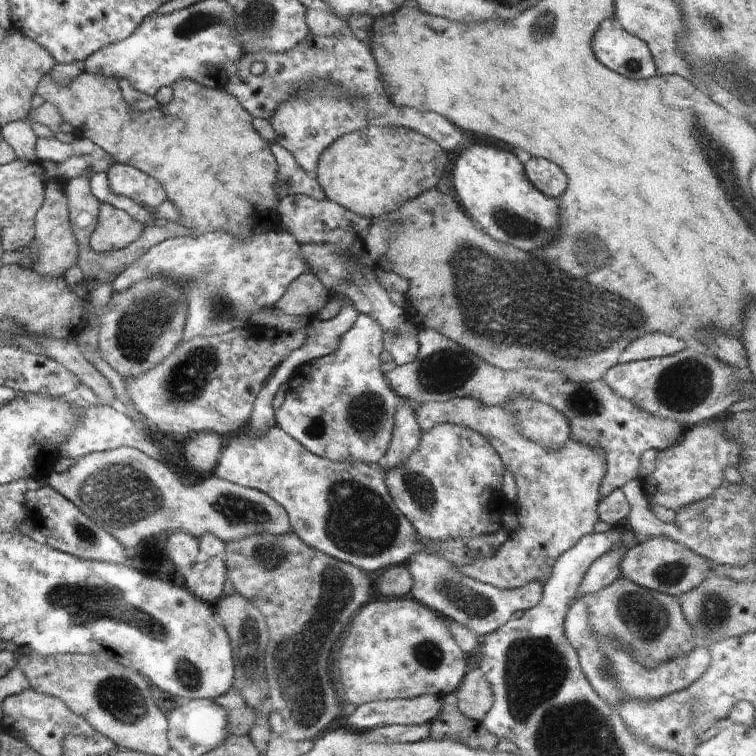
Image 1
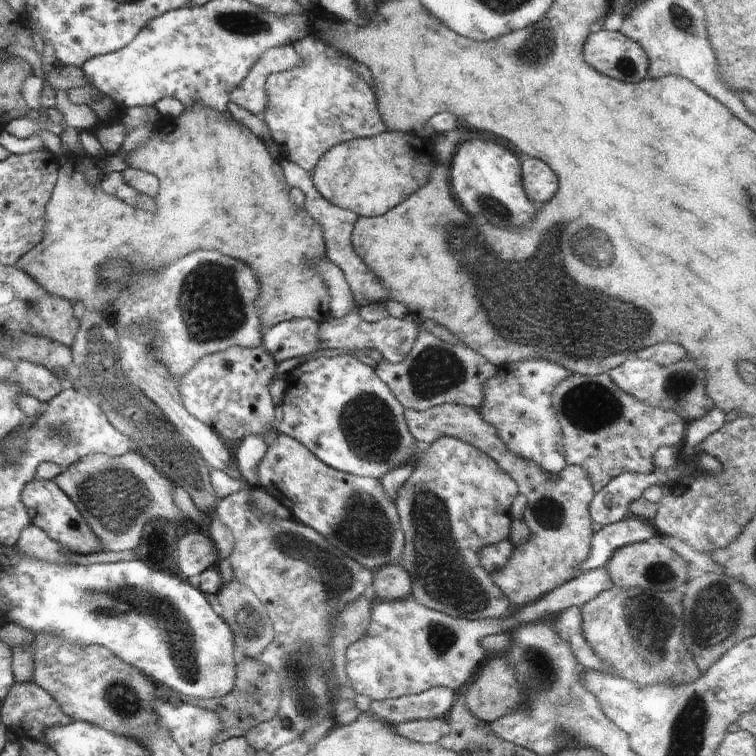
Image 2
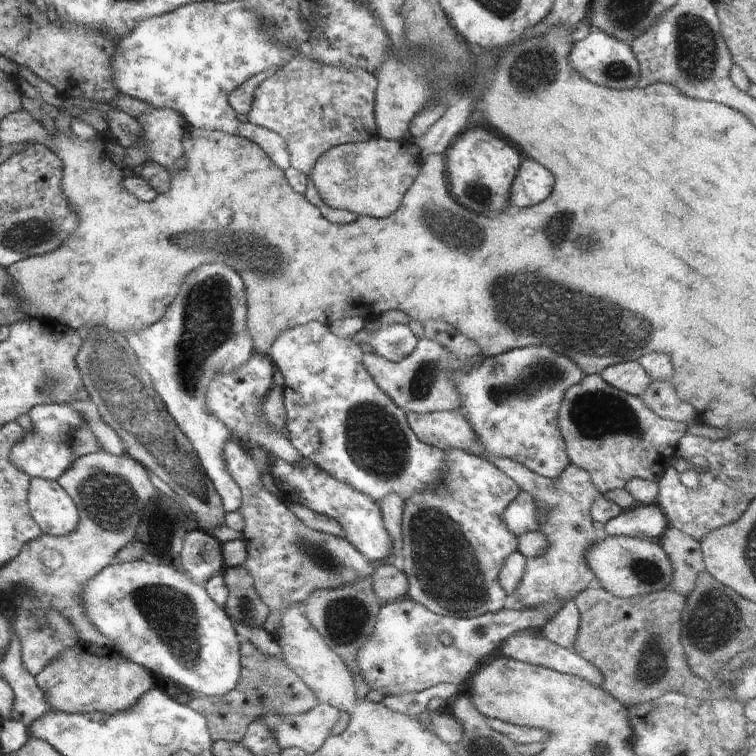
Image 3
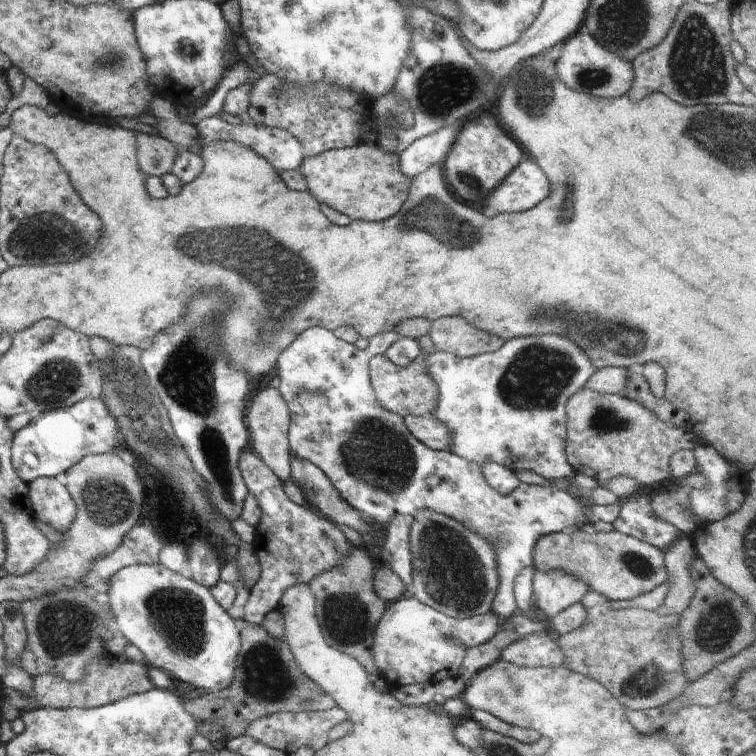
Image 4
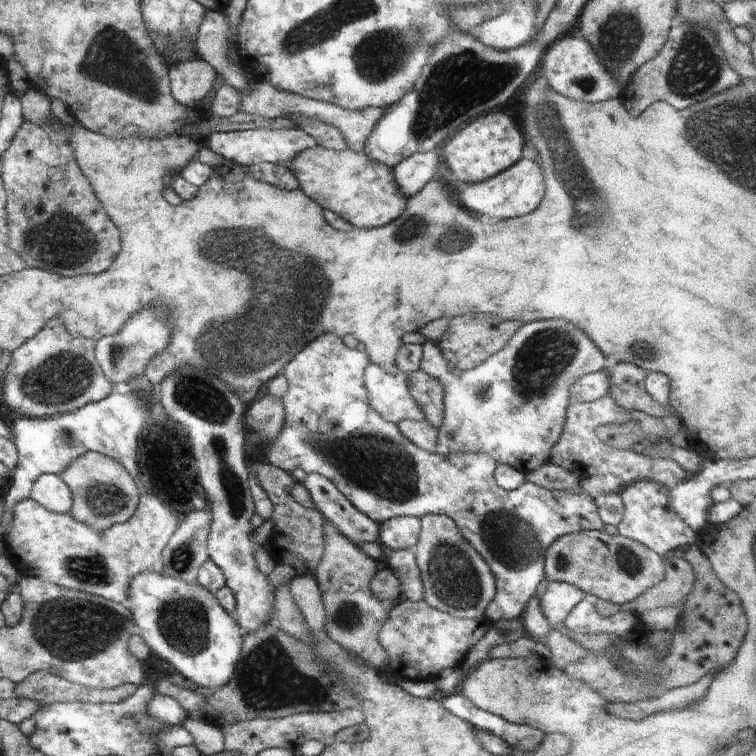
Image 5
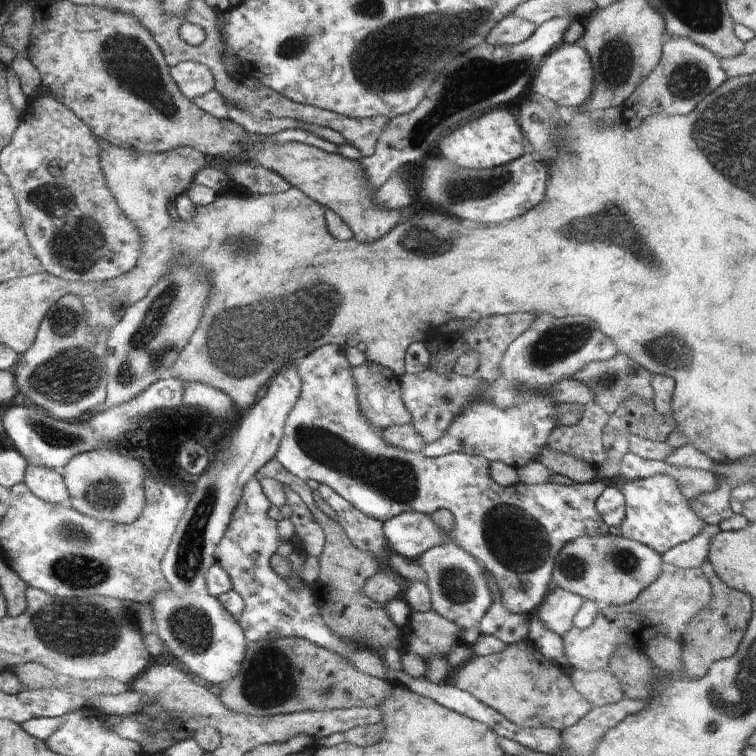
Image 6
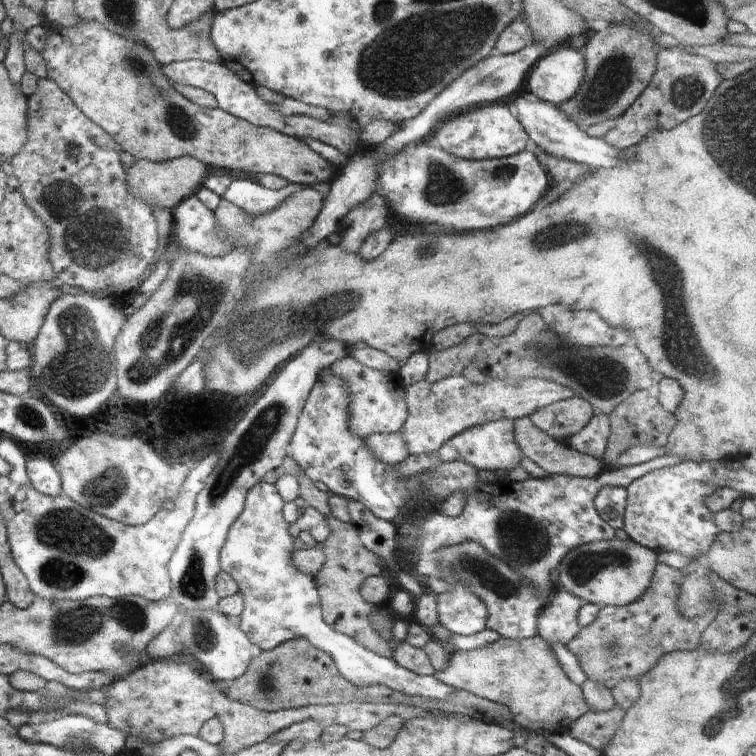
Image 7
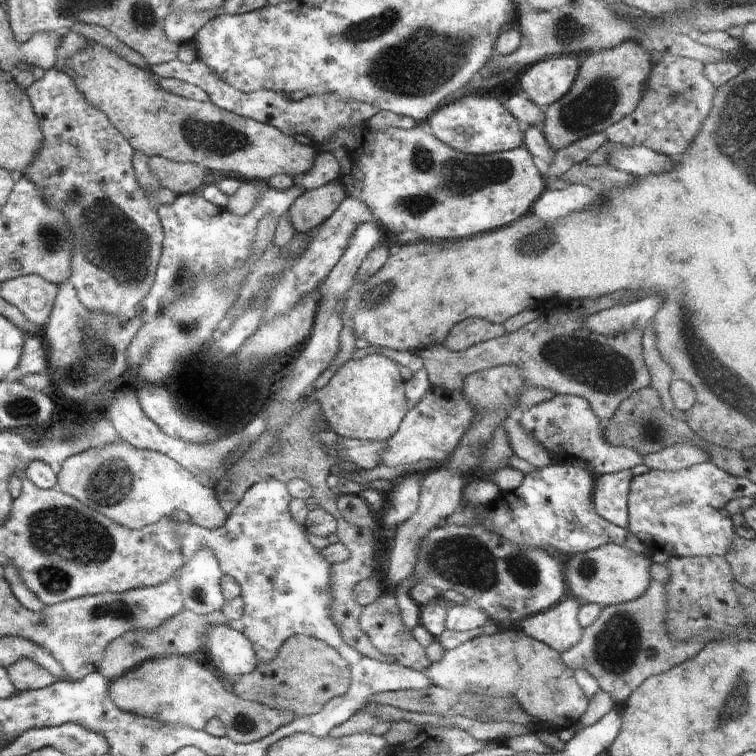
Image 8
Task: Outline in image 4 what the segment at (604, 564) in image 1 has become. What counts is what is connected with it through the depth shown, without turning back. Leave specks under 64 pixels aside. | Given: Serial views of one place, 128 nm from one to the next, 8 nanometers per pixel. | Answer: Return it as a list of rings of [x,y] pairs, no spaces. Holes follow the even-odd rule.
[[[408,593],[386,605],[384,616],[374,632],[374,664],[384,681],[395,690],[397,687],[458,679],[468,648],[491,640],[506,622],[506,616],[498,616],[492,610],[484,615],[456,619],[429,608]]]

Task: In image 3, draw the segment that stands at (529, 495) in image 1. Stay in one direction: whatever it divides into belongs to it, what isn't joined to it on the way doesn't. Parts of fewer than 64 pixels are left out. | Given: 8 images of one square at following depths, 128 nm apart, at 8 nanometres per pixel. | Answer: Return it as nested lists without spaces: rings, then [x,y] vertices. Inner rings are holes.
[[[458,409],[436,411],[427,415],[412,411],[407,413],[407,419],[418,440],[442,450],[463,450],[492,462],[497,469],[511,478],[521,491],[528,492],[536,500],[536,516],[540,522],[538,531],[544,532],[544,536],[548,538],[548,550],[538,558],[526,559],[526,572],[514,592],[513,599],[520,600],[524,608],[538,608],[548,604],[561,606],[595,584],[596,576],[586,564],[586,552],[599,538],[590,516],[592,502],[598,498],[599,492],[592,484],[588,472],[570,463],[558,478],[546,478],[509,458],[492,458],[484,452],[484,444],[480,444],[476,432]]]

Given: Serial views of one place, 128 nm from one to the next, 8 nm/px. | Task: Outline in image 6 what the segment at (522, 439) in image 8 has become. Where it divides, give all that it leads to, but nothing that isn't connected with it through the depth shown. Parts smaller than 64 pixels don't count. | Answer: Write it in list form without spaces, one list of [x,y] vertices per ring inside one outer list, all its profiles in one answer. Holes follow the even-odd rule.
[[[548,446],[539,451],[537,459],[554,475],[559,474],[572,479],[575,483],[592,483],[597,479],[597,470],[574,459],[571,455],[553,452]]]

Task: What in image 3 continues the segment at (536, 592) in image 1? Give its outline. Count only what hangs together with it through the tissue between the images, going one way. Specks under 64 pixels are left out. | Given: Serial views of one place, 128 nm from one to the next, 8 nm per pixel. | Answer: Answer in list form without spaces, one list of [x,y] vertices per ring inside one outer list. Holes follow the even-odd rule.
[[[445,450],[446,454],[446,468],[442,470],[442,480],[440,480],[440,488],[434,488],[434,490],[426,490],[426,492],[420,492],[410,496],[403,504],[403,517],[402,517],[402,560],[404,561],[403,573],[408,579],[408,596],[423,604],[428,610],[435,612],[437,615],[460,617],[468,619],[470,617],[482,616],[483,614],[494,612],[500,612],[502,608],[508,607],[510,600],[506,594],[506,591],[500,586],[500,578],[498,578],[498,572],[502,568],[502,562],[517,550],[517,538],[506,528],[504,520],[502,520],[502,514],[504,508],[508,506],[516,497],[520,496],[520,487],[504,474],[500,469],[497,469],[492,462],[481,459],[479,456],[470,454],[463,450]]]

